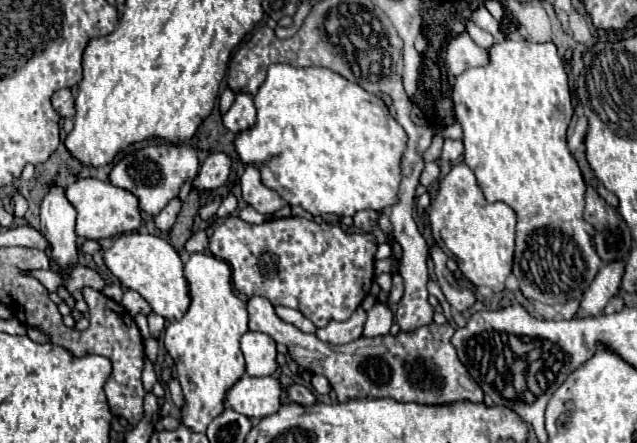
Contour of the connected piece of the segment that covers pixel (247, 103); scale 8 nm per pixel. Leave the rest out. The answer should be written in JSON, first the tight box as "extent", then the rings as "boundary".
{"extent":[222,94,256,134],"boundary":[[[236,94],[236,100],[232,104],[232,108],[222,116],[224,126],[234,132],[240,134],[242,130],[248,130],[250,126],[254,126],[256,122],[256,108],[254,108],[254,100],[248,94]]]}

